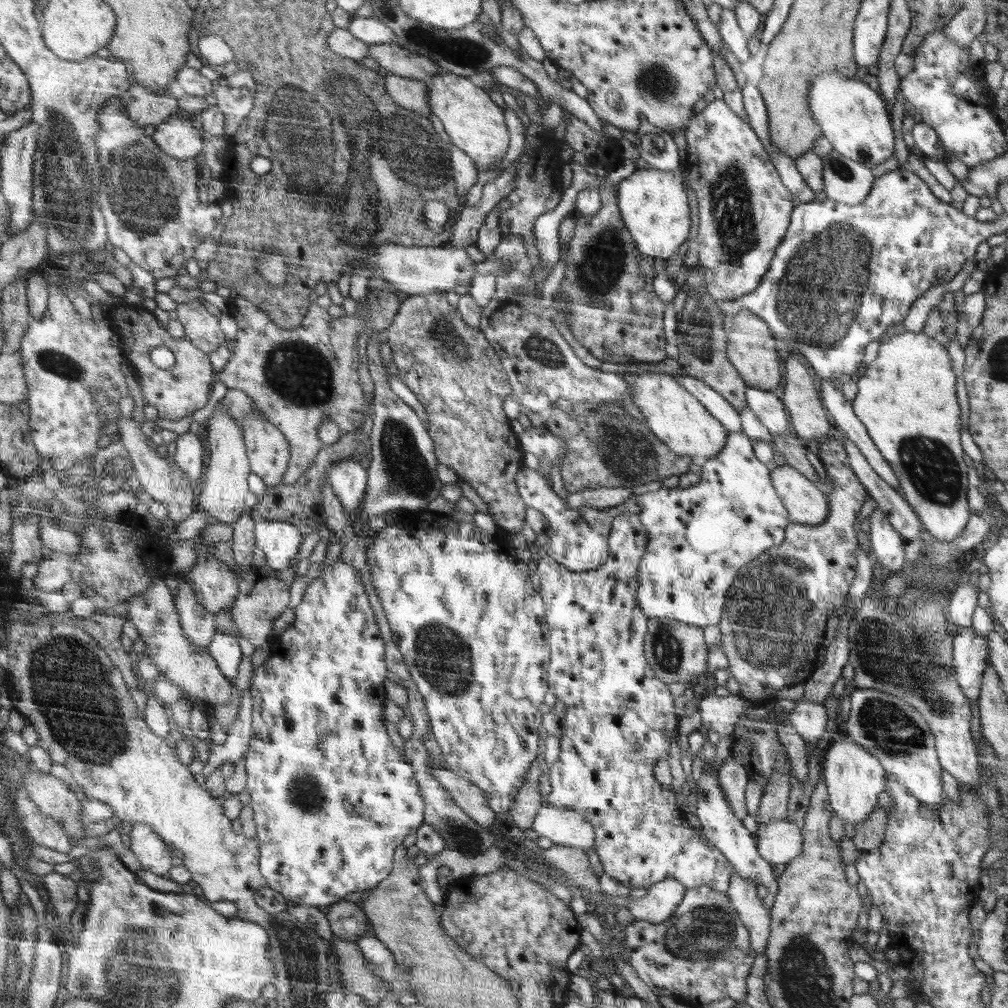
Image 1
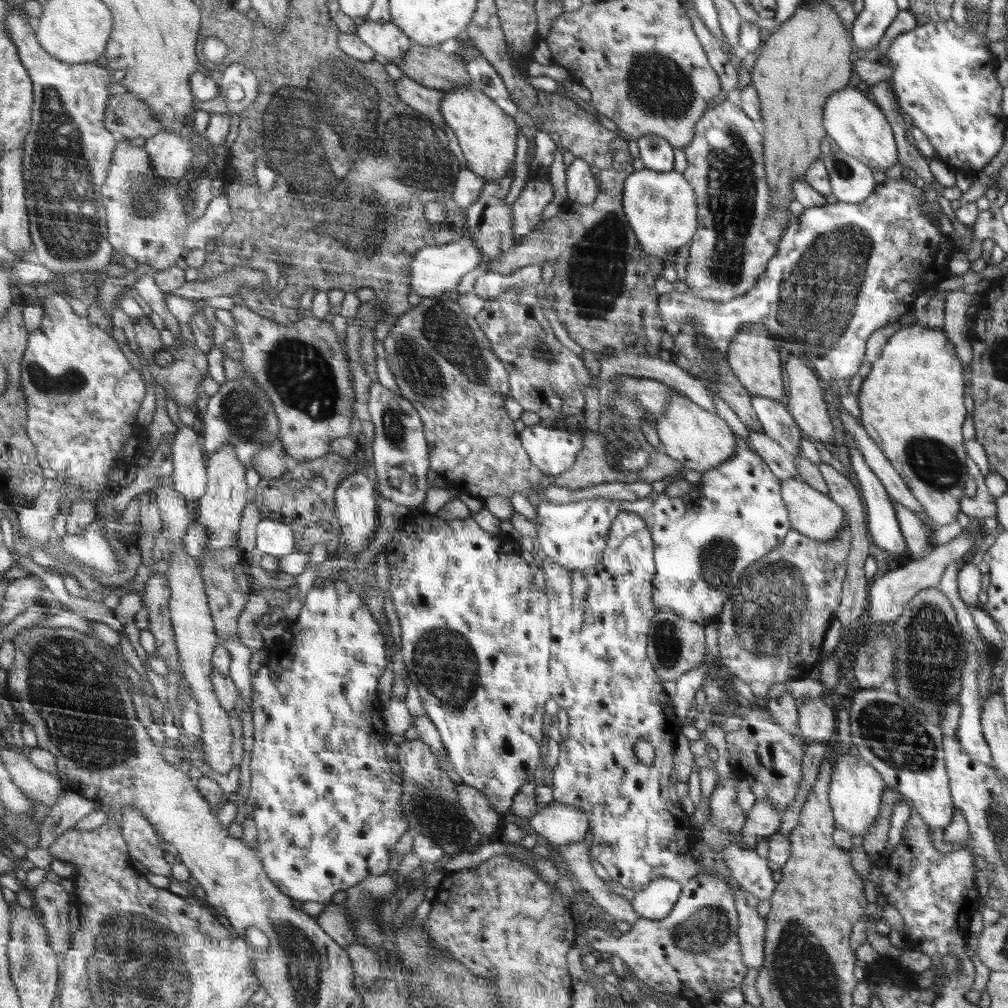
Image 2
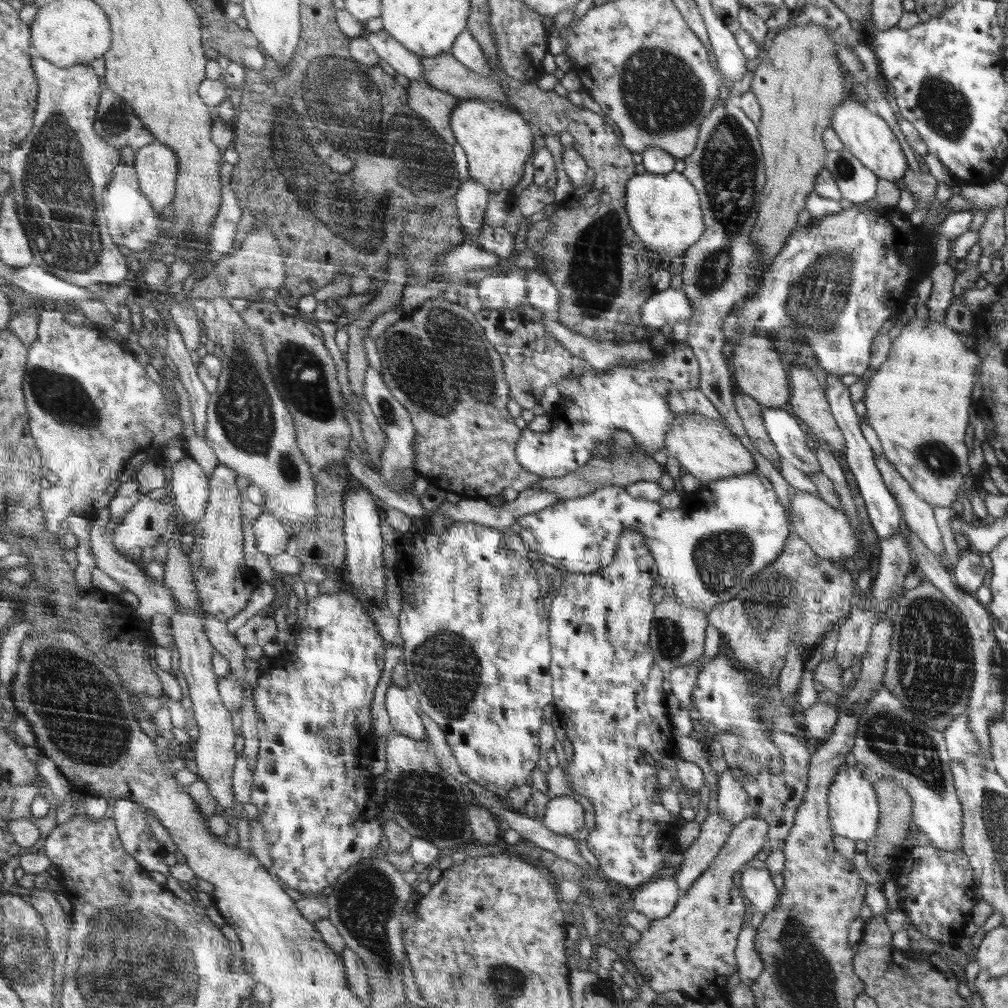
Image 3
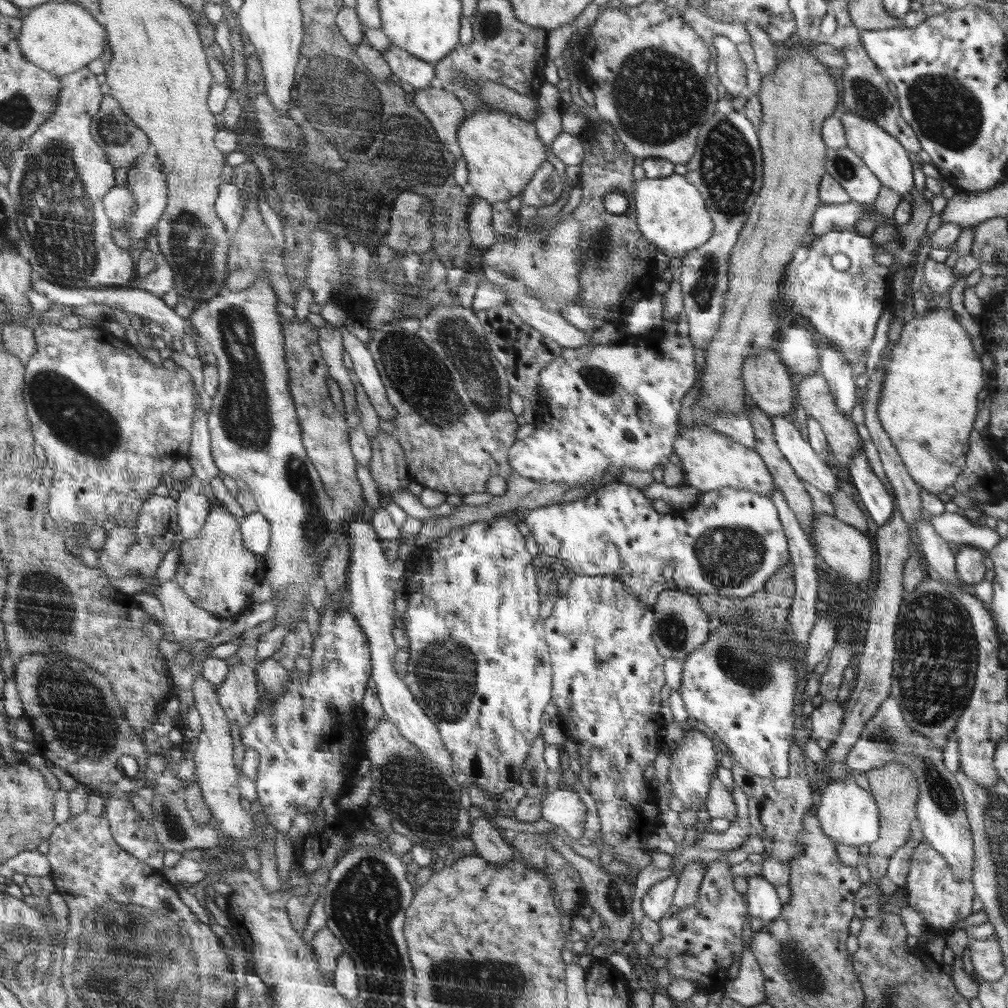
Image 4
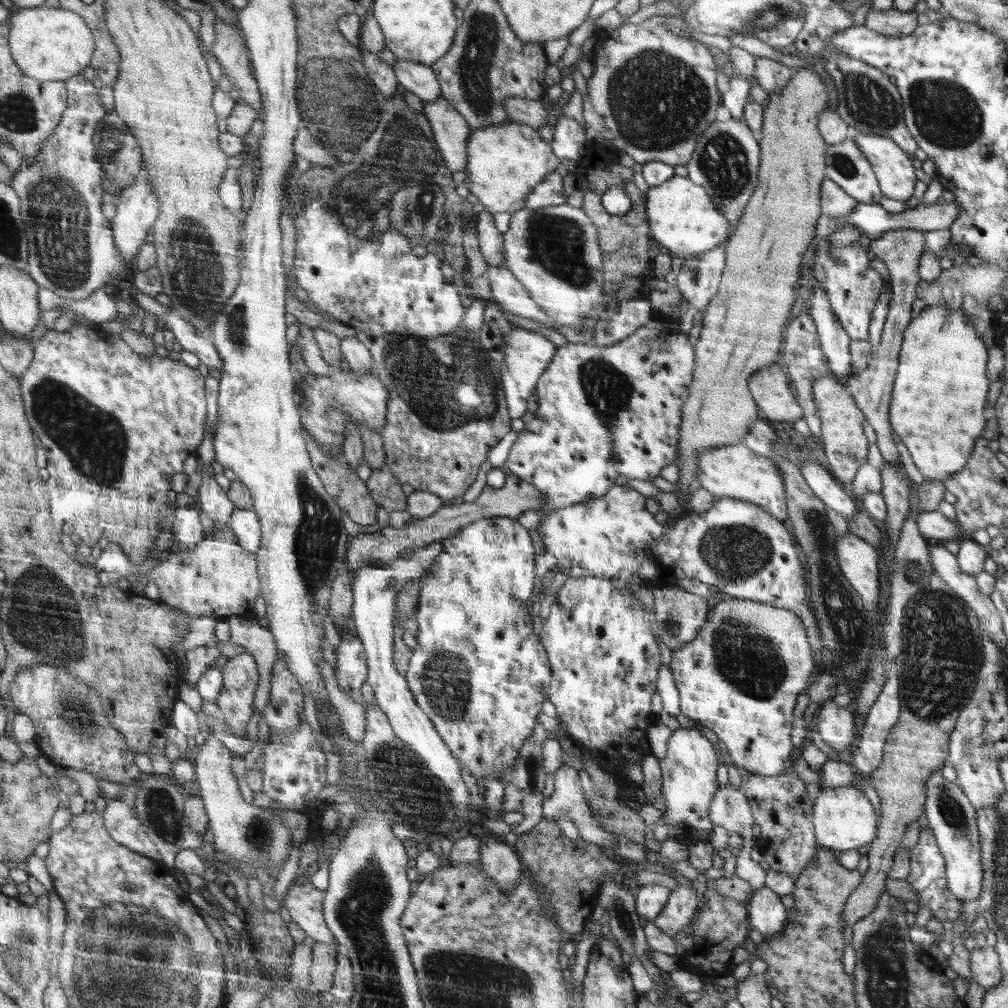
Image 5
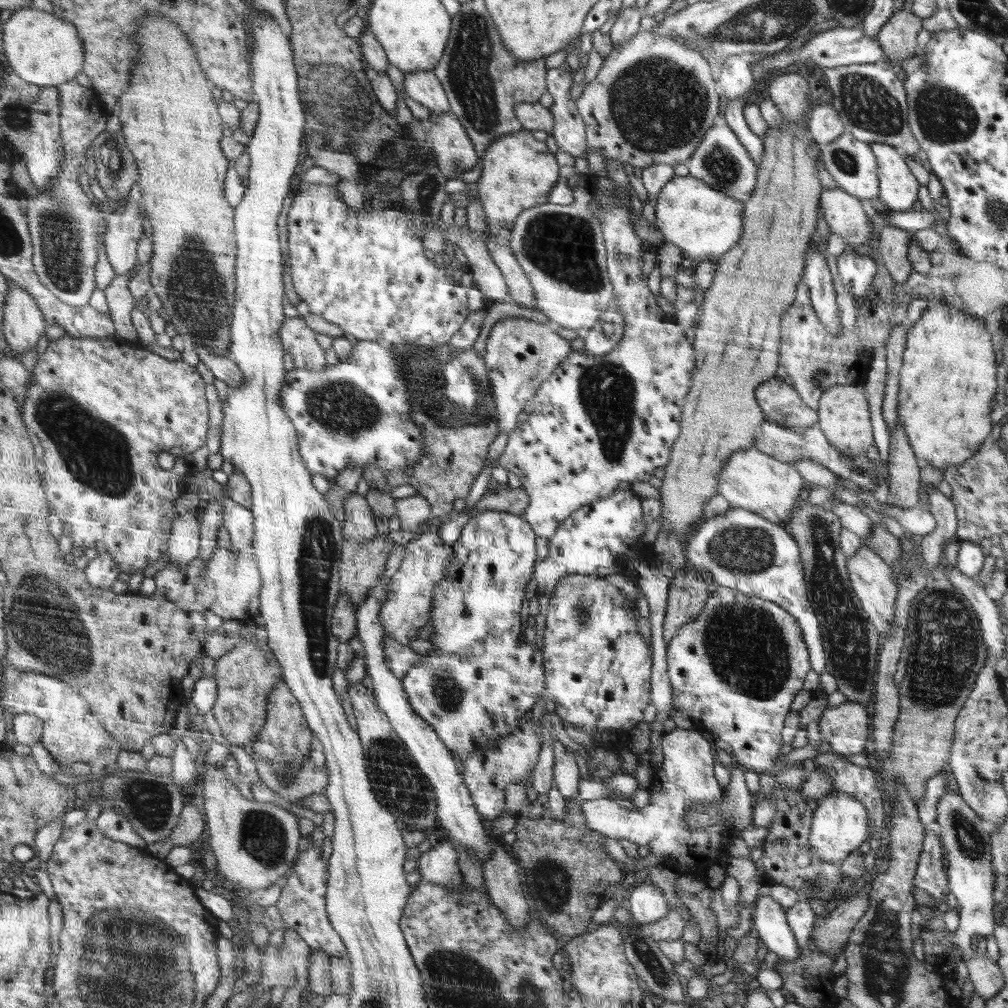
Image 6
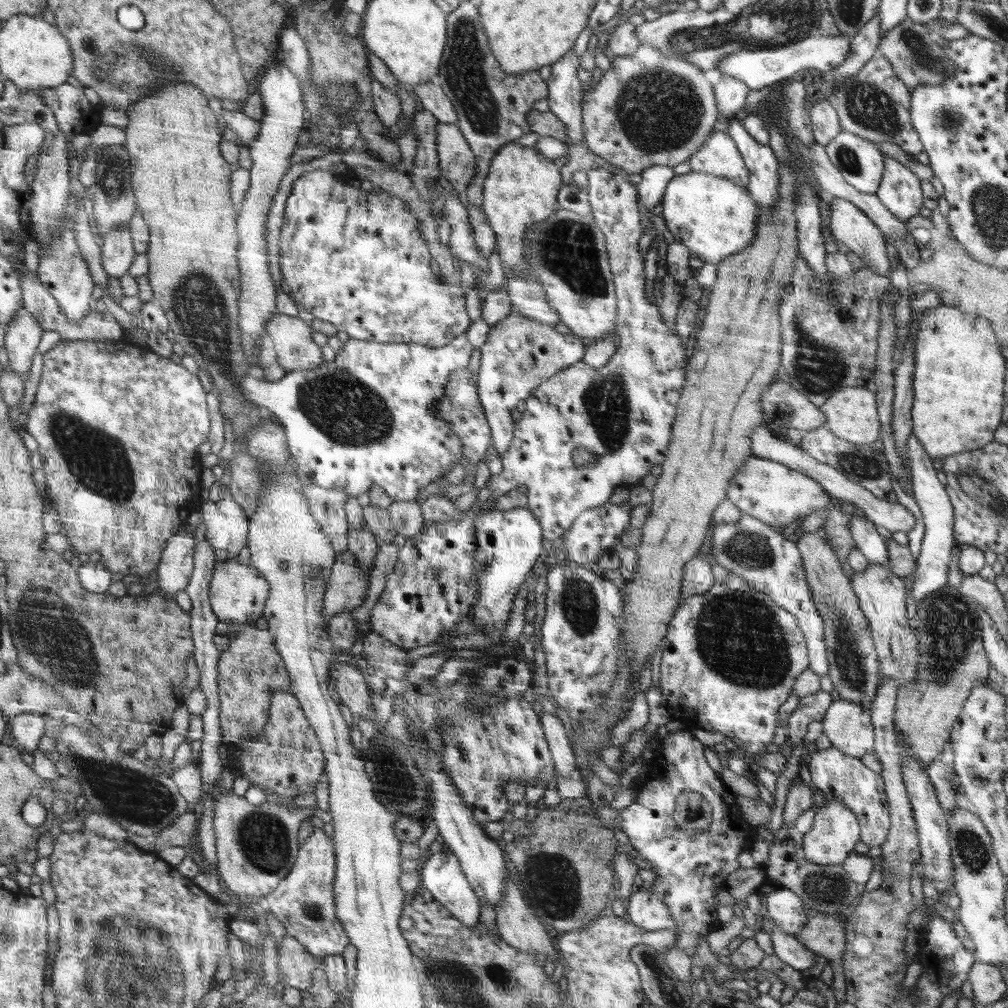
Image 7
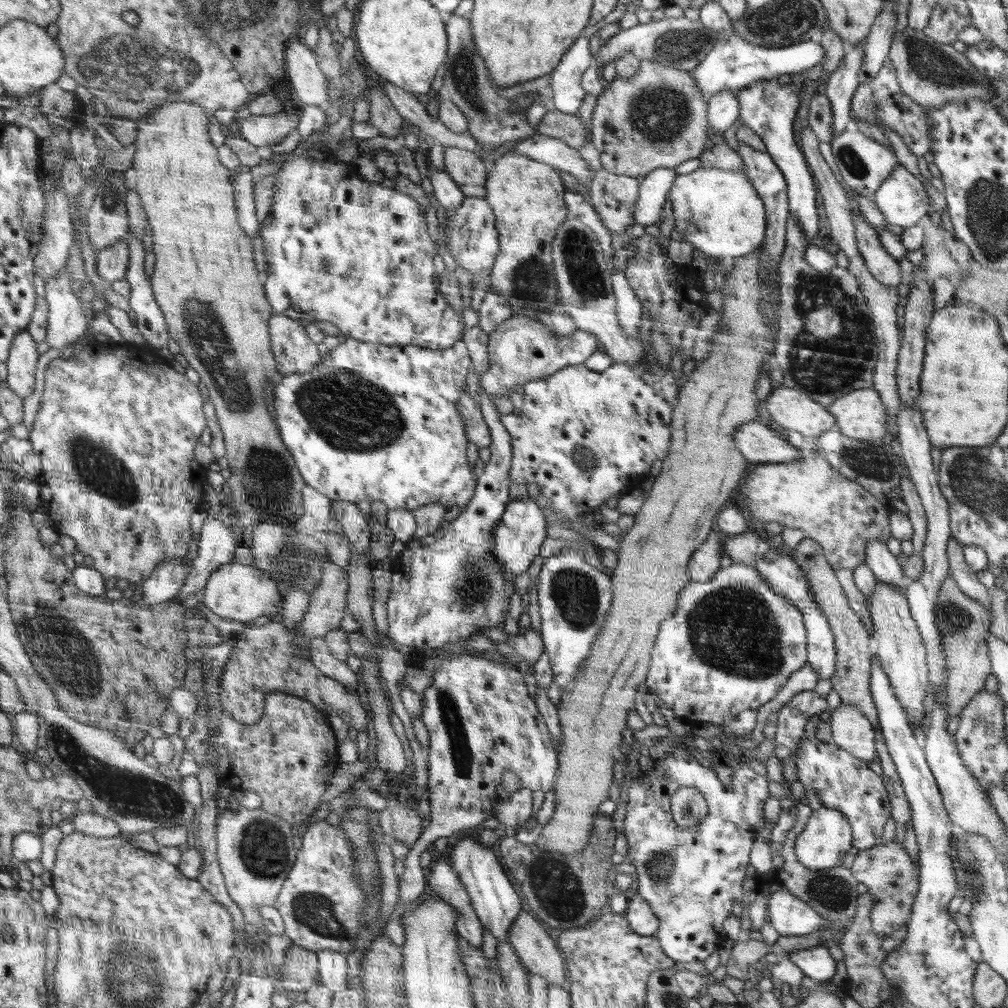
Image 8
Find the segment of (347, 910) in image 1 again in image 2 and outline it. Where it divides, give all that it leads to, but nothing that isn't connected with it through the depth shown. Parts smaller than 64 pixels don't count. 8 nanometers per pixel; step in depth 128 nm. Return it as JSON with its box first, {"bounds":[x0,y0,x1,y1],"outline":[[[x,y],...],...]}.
{"bounds":[317,903,356,948],"outline":[[[336,903],[326,904],[324,910],[317,916],[317,922],[326,930],[326,934],[338,943],[338,946],[346,948],[356,942],[351,922],[347,919],[345,910]]]}

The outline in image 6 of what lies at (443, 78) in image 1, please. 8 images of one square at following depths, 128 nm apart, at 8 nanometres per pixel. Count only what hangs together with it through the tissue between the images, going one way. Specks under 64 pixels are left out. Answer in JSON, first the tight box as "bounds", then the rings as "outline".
{"bounds":[475,131,558,231],"outline":[[[531,131],[506,134],[498,138],[486,154],[482,154],[480,180],[476,181],[475,195],[482,204],[487,225],[495,231],[507,228],[511,231],[517,217],[530,208],[548,203],[548,194],[558,182],[558,164],[545,142],[532,136]]]}

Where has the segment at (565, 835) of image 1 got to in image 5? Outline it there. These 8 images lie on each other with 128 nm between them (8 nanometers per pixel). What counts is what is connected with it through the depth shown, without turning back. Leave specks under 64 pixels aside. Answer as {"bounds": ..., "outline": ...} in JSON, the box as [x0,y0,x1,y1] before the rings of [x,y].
{"bounds":[542,765,619,850],"outline":[[[561,765],[555,773],[554,792],[549,799],[544,800],[542,812],[548,820],[558,814],[566,814],[578,828],[580,838],[613,850],[614,846],[619,844],[616,834],[602,832],[602,828],[598,828],[598,824],[592,820],[586,798],[582,796],[578,773],[578,770],[568,765]]]}

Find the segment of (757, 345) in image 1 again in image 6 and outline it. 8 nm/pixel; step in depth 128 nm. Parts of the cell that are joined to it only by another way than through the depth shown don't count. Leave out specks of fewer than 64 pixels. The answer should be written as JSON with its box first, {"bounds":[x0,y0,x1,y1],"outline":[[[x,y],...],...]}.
{"bounds":[756,376,820,431],"outline":[[[780,376],[761,382],[756,389],[756,397],[768,420],[772,422],[808,431],[818,422],[820,415],[817,411],[805,403],[796,388],[784,384]]]}

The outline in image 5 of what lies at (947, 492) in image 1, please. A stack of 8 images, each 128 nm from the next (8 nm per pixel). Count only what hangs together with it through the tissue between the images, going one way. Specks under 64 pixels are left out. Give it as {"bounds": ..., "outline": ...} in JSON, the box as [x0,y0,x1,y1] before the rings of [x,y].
{"bounds":[888,305,990,481],"outline":[[[928,305],[918,318],[908,323],[903,332],[888,418],[893,432],[906,446],[925,479],[944,481],[968,464],[987,421],[984,418],[984,402],[988,398],[986,392],[990,382],[986,378],[986,362],[986,346],[960,309]]]}

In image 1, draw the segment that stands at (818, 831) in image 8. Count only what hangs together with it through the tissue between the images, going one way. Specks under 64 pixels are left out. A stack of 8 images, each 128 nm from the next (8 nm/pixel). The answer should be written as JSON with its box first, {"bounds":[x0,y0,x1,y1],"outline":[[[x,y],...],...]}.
{"bounds":[822,734,888,825],"outline":[[[838,734],[824,754],[822,776],[829,792],[829,803],[833,814],[844,822],[857,825],[869,817],[877,808],[878,794],[886,790],[885,780],[888,778],[877,756],[860,746],[854,739]]]}

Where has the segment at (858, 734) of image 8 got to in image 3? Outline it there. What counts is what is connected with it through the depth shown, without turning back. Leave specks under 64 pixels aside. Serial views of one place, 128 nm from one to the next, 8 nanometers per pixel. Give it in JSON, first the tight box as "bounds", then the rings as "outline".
{"bounds":[802,701,838,742],"outline":[[[821,701],[804,709],[804,726],[802,727],[804,737],[811,742],[822,742],[833,733],[838,717],[836,705]]]}

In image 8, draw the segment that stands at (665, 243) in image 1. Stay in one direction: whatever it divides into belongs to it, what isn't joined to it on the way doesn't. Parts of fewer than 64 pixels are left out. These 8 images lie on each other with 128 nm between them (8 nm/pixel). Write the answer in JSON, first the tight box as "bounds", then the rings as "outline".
{"bounds":[670,168,769,260],"outline":[[[704,168],[678,175],[670,192],[675,227],[682,240],[705,252],[714,260],[725,256],[745,257],[765,240],[769,216],[765,203],[744,170]]]}

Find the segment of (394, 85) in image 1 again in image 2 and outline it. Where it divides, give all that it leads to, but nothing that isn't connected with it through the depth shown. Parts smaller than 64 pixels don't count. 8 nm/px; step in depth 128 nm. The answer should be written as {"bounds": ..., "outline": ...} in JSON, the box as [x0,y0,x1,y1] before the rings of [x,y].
{"bounds":[395,77,446,130],"outline":[[[402,77],[395,82],[398,97],[402,103],[413,110],[420,111],[442,130],[446,127],[441,114],[441,104],[445,100],[445,92],[430,89],[413,79]]]}

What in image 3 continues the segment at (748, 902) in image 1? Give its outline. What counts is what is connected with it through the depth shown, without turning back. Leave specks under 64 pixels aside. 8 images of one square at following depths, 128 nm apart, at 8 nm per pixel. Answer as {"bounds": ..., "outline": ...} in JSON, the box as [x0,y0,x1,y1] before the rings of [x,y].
{"bounds":[736,923,764,982],"outline":[[[746,923],[745,928],[741,930],[738,937],[738,946],[736,948],[738,973],[740,976],[753,979],[753,982],[764,971],[764,962],[755,945],[756,938],[756,928],[752,923]]]}

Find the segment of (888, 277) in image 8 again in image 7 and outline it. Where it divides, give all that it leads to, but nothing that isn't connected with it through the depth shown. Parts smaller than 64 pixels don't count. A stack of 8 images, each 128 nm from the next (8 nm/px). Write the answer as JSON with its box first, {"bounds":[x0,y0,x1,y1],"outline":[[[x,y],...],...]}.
{"bounds":[830,198,890,275],"outline":[[[832,198],[830,205],[830,230],[837,242],[859,256],[869,269],[879,275],[887,275],[890,258],[886,256],[886,244],[882,231],[853,202]]]}

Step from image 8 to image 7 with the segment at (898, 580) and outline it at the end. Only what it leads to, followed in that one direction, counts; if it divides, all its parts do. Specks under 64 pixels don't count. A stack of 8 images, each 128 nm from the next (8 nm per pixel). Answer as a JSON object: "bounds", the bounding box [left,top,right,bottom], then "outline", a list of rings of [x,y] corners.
{"bounds":[849,517,888,568],"outline":[[[852,517],[849,520],[849,529],[852,531],[857,550],[865,556],[869,564],[888,568],[887,542],[876,531],[875,524],[867,517]]]}

